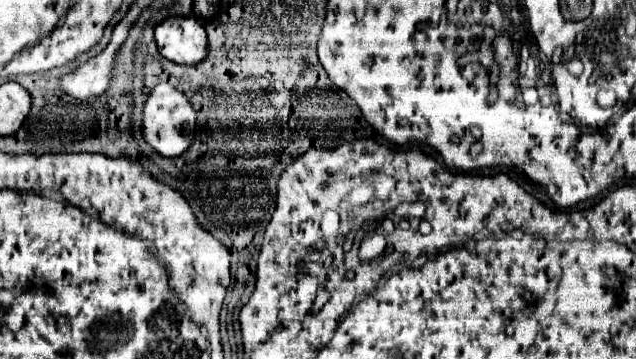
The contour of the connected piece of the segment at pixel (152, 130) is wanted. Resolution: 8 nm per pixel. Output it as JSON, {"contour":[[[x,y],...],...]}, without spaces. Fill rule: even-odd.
{"contour":[[[159,83],[149,91],[149,97],[143,105],[141,135],[161,157],[177,157],[189,147],[191,129],[197,127],[195,121],[195,111],[191,103],[185,99],[185,95],[181,95],[181,91],[177,91],[169,83]]]}

